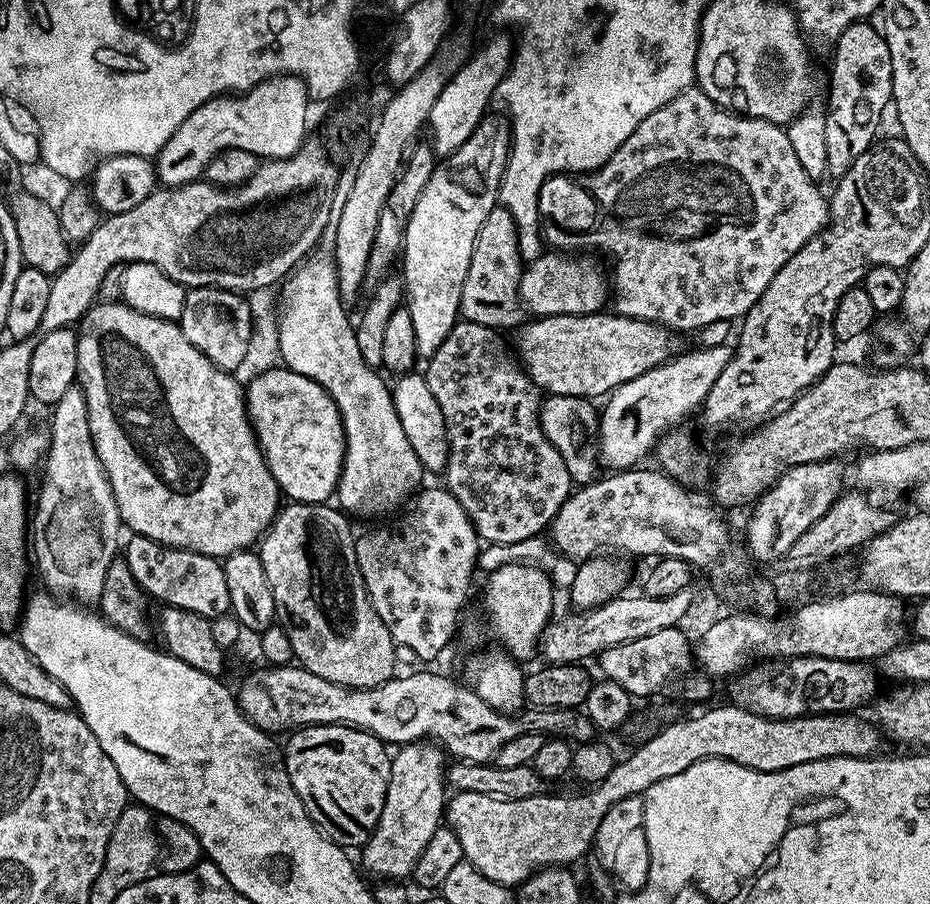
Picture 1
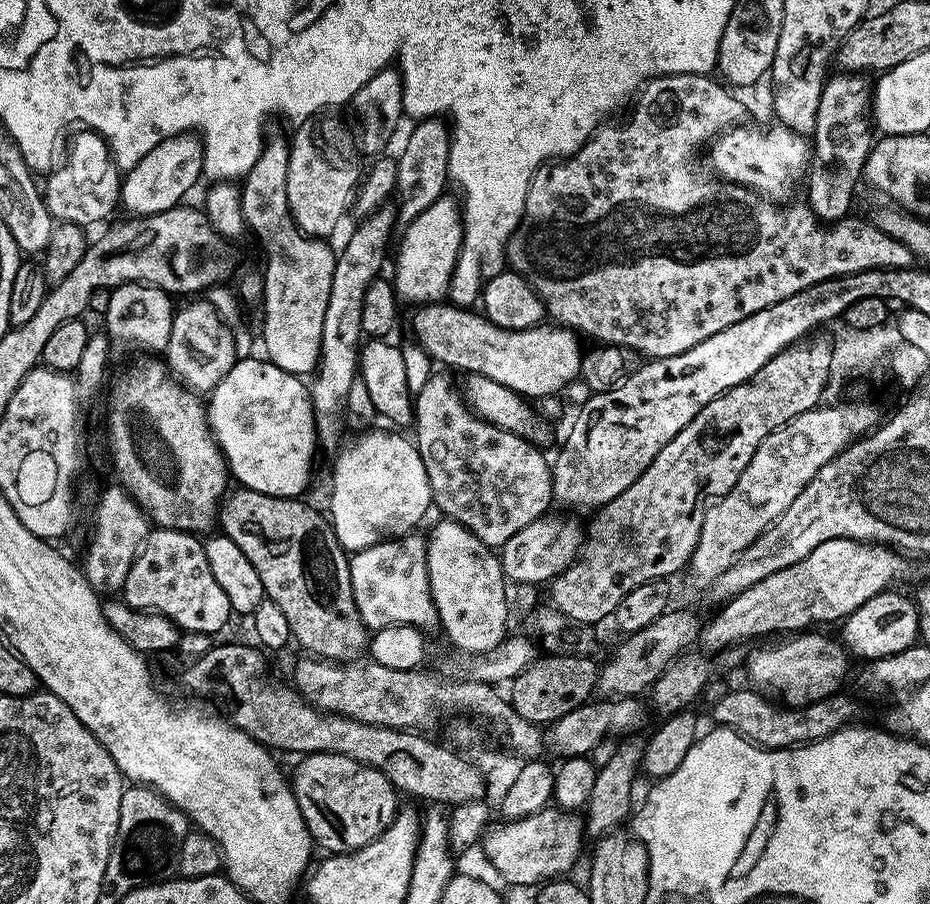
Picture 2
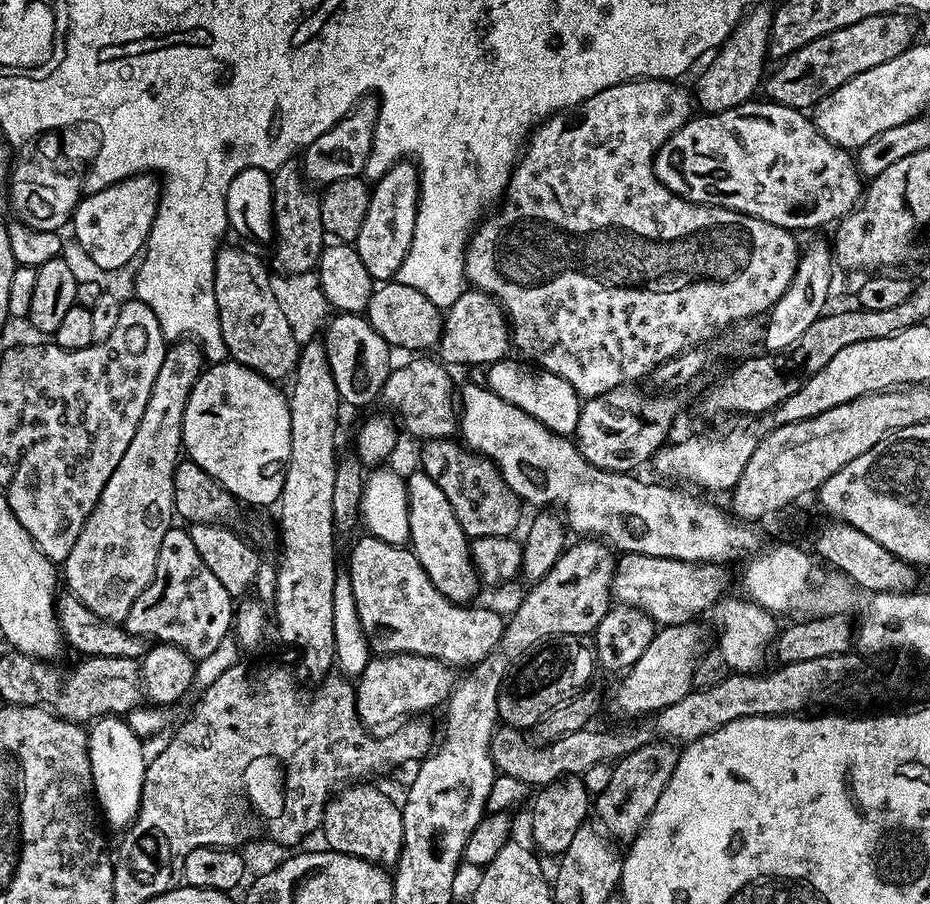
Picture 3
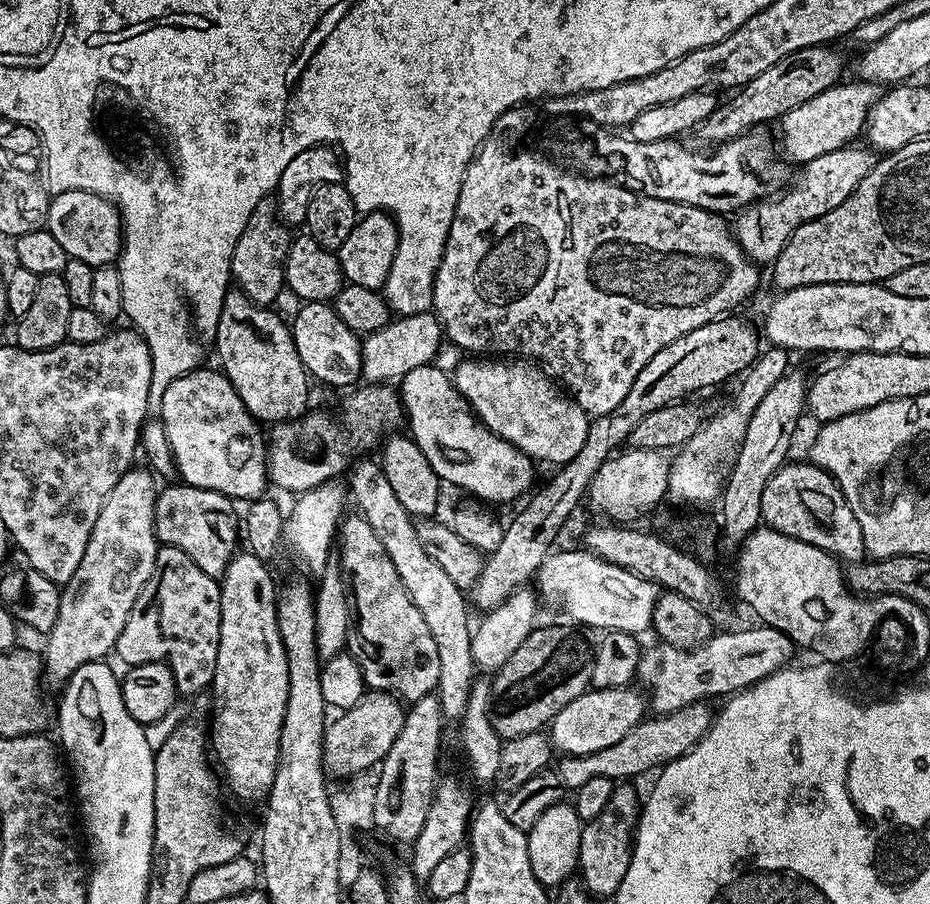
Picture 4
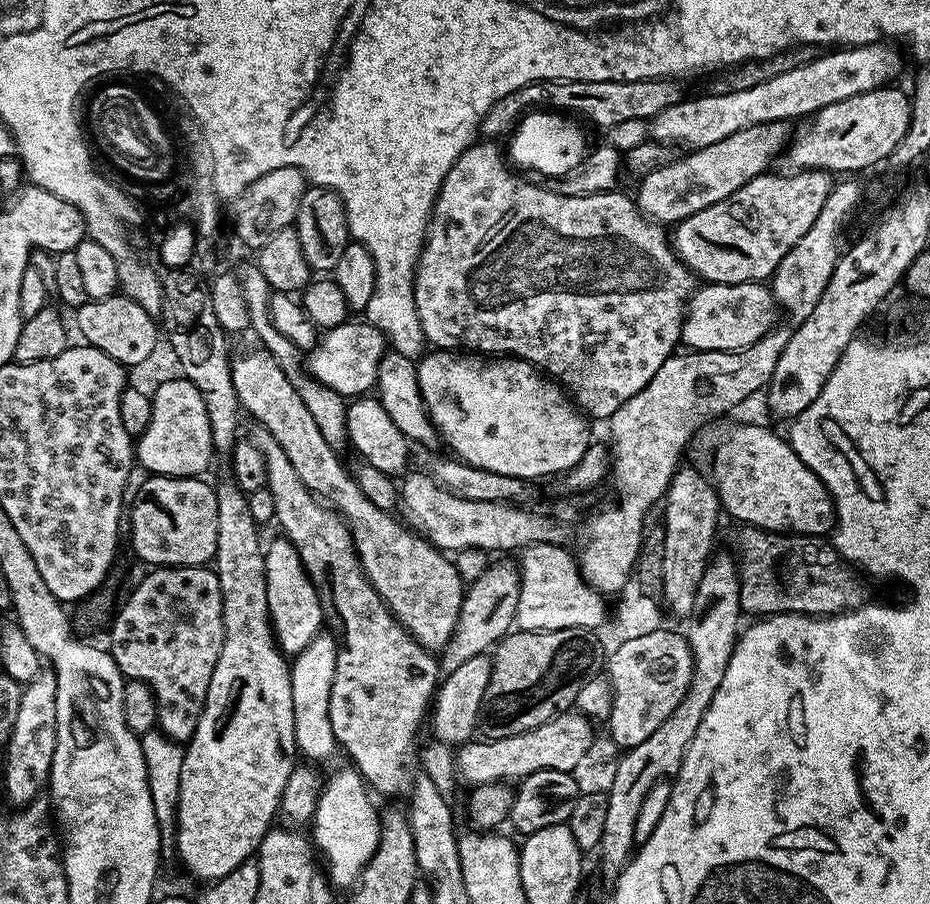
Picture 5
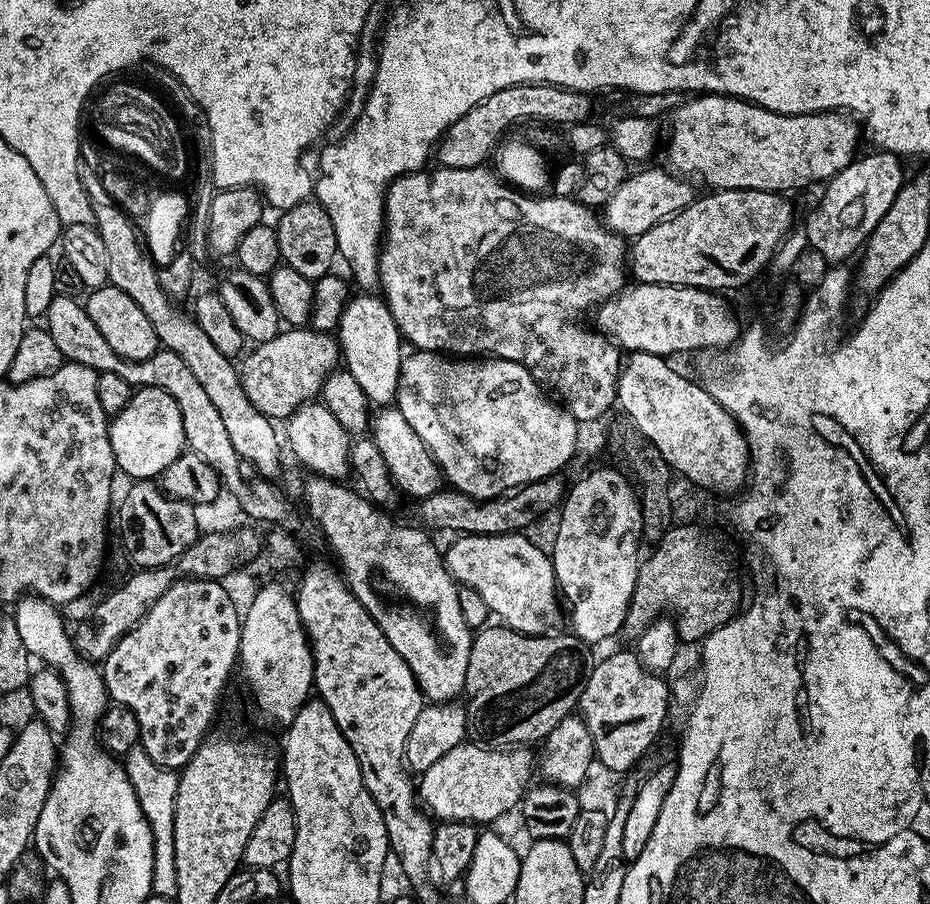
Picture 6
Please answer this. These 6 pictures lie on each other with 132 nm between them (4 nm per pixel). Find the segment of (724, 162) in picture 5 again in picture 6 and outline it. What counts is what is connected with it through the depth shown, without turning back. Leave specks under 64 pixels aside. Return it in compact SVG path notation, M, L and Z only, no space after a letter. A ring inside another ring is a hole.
M652 166L641 167L644 168L641 172L633 171L627 176L622 182L622 186L618 186L618 190L614 190L612 197L602 206L603 223L607 224L611 232L616 232L619 236L635 238L646 234L646 230L650 230L650 226L658 226L658 222L669 220L674 214L678 214L683 208L690 206L698 195L697 189L683 176L678 176L675 172L665 170L663 167L661 167L662 169L648 167Z

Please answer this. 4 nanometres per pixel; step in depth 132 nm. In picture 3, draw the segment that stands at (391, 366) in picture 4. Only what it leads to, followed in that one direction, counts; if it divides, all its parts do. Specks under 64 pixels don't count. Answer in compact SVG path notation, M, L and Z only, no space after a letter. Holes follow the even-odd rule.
M466 290L458 302L454 302L443 313L438 356L445 365L495 364L509 355L508 348L510 352L510 325L504 309L488 293Z

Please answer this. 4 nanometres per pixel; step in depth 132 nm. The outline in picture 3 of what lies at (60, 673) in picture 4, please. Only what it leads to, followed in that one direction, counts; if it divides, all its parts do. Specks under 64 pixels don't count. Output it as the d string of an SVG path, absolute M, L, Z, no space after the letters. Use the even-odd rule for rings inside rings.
M172 342L167 345L162 366L158 366L158 378L154 378L154 386L150 390L150 398L146 402L146 410L142 410L142 422L138 422L138 430L134 430L134 438L130 438L130 446L126 446L126 454L122 454L122 462L114 466L114 474L110 474L110 482L102 486L102 494L90 514L90 518L82 526L82 534L78 534L78 542L74 542L74 550L62 561L62 580L68 583L67 591L101 620L122 622L128 617L130 606L146 590L146 586L154 578L154 570L158 562L158 550L162 546L162 538L168 528L174 524L174 470L182 459L182 422L186 402L190 398L190 390L200 377L205 367L206 357L196 342Z

